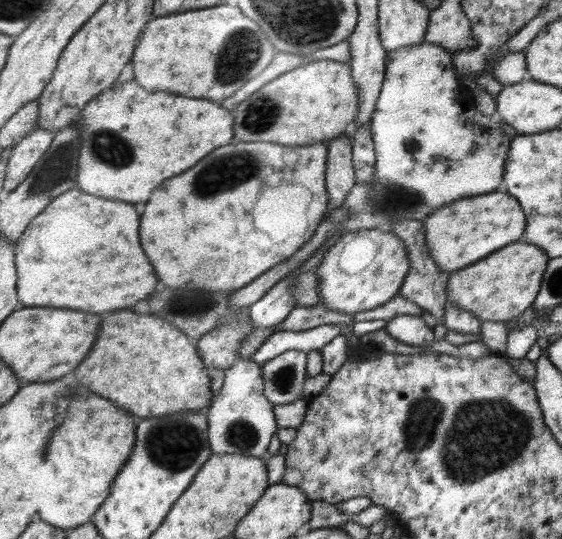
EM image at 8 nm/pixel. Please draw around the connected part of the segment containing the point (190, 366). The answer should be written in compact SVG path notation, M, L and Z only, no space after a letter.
M119 311L103 321L93 353L75 375L80 386L117 402L138 419L157 418L185 410L209 411L213 397L204 363L197 341L170 321L151 313Z

